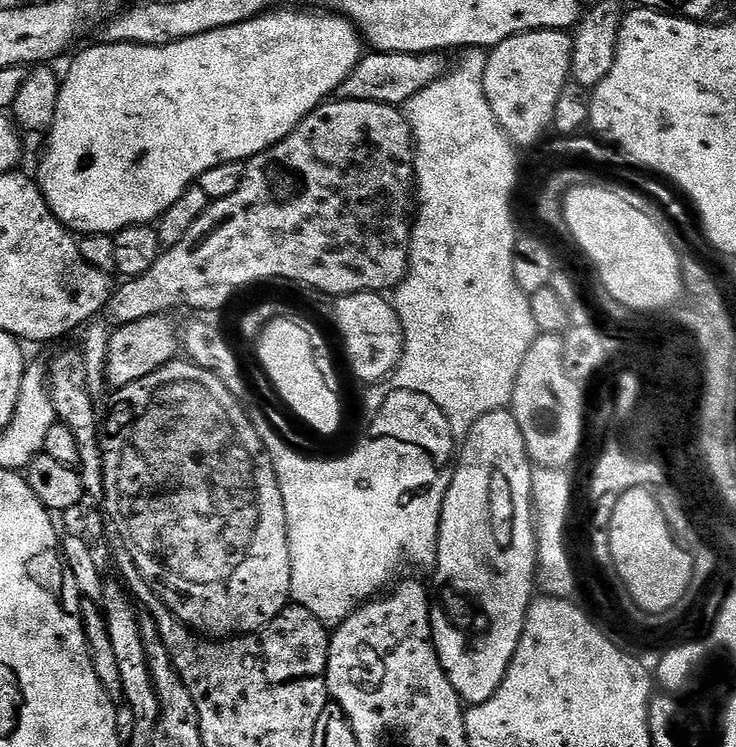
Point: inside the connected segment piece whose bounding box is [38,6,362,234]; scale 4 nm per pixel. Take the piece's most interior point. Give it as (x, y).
(134, 126)

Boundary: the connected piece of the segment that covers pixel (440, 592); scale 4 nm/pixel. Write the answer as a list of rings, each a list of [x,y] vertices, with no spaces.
[[[501,410],[491,412],[478,422],[474,422],[468,430],[458,448],[458,455],[454,461],[454,471],[451,473],[446,498],[442,506],[440,515],[440,525],[438,526],[438,542],[436,543],[436,562],[434,573],[436,572],[436,592],[434,588],[434,599],[432,606],[432,641],[436,647],[438,658],[442,662],[442,670],[446,670],[446,678],[450,678],[450,686],[460,696],[465,705],[471,706],[486,702],[502,686],[502,678],[506,678],[506,670],[518,650],[518,642],[522,638],[524,621],[528,619],[528,607],[534,599],[534,589],[538,584],[538,565],[536,563],[536,513],[532,503],[532,478],[534,475],[534,465],[528,459],[526,442],[522,438],[522,430],[518,430],[518,422],[512,417],[511,411]]]

